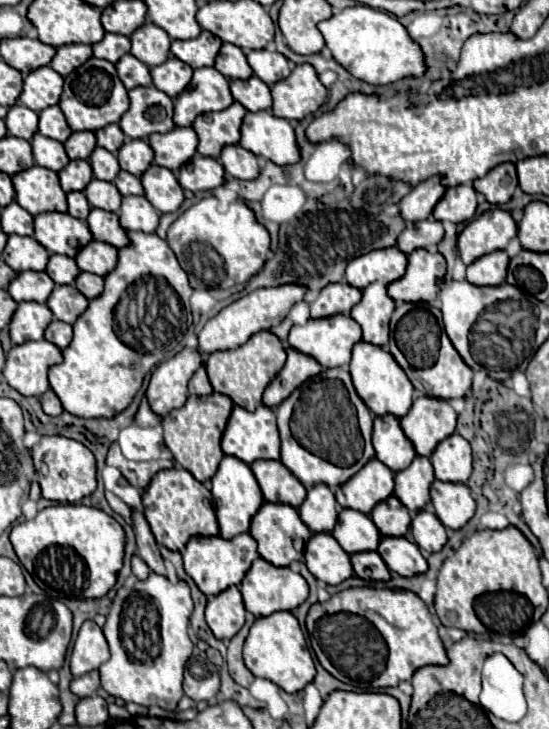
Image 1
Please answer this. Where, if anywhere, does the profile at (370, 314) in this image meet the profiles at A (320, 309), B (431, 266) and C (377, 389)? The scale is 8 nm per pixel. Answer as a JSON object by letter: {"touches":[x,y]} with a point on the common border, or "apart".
{"A":{"touches":[356,302]},"B":{"touches":[389,295]},"C":{"touches":[373,344]}}

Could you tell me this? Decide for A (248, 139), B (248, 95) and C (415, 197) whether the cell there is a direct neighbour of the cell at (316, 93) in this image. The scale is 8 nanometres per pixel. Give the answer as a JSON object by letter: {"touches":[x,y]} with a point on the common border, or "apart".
{"A":{"touches":[278,116]},"B":{"touches":[271,98]},"C":"apart"}

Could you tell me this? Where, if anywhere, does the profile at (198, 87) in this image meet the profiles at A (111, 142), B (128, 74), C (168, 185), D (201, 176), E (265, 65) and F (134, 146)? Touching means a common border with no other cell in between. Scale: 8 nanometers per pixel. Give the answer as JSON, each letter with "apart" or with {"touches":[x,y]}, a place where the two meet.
{"A":"apart","B":"apart","C":"apart","D":"apart","E":"apart","F":"apart"}

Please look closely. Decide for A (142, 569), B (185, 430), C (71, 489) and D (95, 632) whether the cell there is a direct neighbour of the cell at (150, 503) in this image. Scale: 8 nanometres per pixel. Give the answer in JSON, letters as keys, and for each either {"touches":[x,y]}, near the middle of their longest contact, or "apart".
{"A":"apart","B":{"touches":[192,474]},"C":"apart","D":"apart"}

